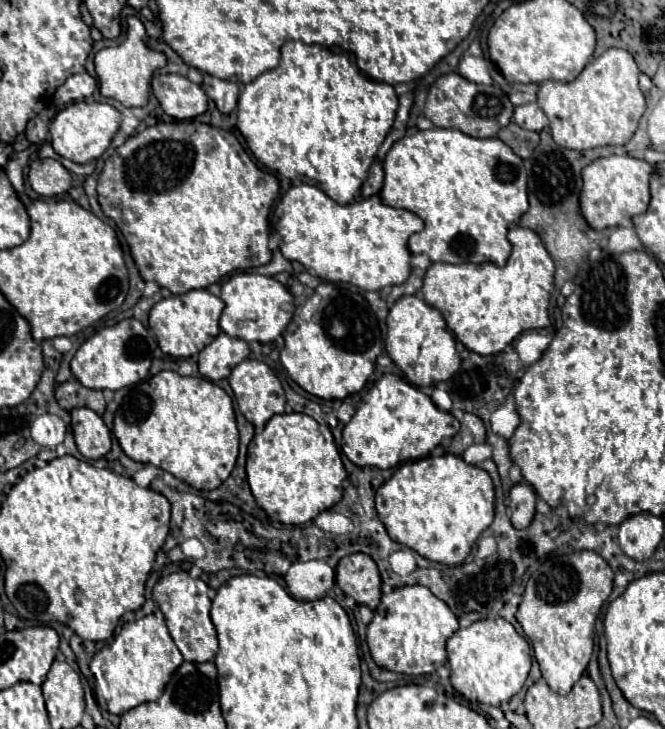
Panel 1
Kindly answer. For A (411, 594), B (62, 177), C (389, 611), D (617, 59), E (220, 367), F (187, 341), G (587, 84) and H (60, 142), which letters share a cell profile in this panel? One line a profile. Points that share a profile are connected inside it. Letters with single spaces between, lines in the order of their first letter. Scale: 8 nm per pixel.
A C
B
D G
E
F
H

